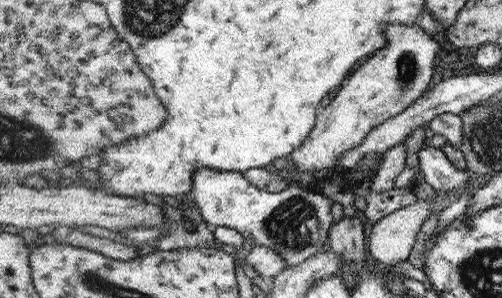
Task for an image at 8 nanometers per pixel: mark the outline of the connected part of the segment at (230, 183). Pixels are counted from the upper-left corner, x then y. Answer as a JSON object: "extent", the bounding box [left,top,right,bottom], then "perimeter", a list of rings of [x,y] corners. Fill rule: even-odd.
{"extent":[191,168,334,267],"perimeter":[[[200,168],[195,171],[191,195],[203,220],[211,228],[229,227],[236,230],[242,238],[253,237],[256,240],[256,246],[271,247],[277,251],[285,259],[287,267],[298,265],[315,253],[322,252],[322,247],[329,243],[328,231],[331,231],[332,227],[330,205],[334,201],[330,201],[330,198],[324,197],[322,193],[301,188],[298,183],[290,182],[286,189],[274,193],[256,187],[241,172]]]}

